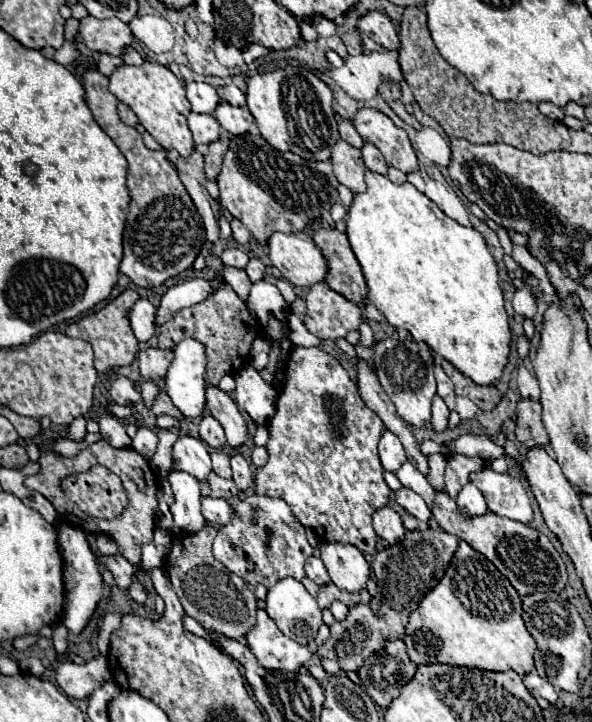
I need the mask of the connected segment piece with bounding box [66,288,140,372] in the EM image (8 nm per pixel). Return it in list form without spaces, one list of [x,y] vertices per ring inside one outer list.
[[[128,288],[118,298],[114,298],[110,304],[106,304],[102,310],[96,310],[94,314],[88,314],[88,316],[80,318],[78,322],[72,322],[72,324],[66,326],[66,336],[82,338],[82,340],[92,344],[94,368],[98,372],[106,372],[108,368],[114,368],[114,366],[128,366],[136,358],[138,340],[136,340],[132,326],[130,326],[130,310],[132,310],[132,306],[136,304],[138,298],[140,298],[138,292]]]

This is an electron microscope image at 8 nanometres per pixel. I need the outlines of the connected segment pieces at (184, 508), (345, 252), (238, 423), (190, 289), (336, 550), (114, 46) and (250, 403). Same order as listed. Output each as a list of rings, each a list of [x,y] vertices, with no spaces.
[[[172,470],[168,474],[168,482],[174,492],[174,524],[186,532],[186,534],[196,534],[196,530],[202,530],[206,520],[200,514],[200,486],[198,480],[192,478],[190,474],[184,474],[184,470]]]
[[[324,226],[316,230],[308,228],[308,234],[328,262],[328,274],[324,282],[350,302],[356,302],[356,306],[362,306],[368,298],[368,286],[362,268],[348,244],[346,232],[338,230],[336,226]]]
[[[206,384],[206,406],[210,414],[222,424],[228,444],[232,448],[238,448],[240,444],[244,444],[248,432],[246,432],[246,422],[236,402],[226,392],[222,392],[218,386]]]
[[[194,278],[194,280],[186,280],[182,284],[172,286],[160,302],[160,308],[156,312],[156,324],[164,324],[168,322],[178,310],[186,308],[186,306],[194,306],[198,302],[202,302],[212,290],[216,290],[222,282],[218,280],[202,280],[202,278]]]
[[[320,542],[320,558],[332,582],[346,592],[360,592],[368,580],[368,562],[352,544]]]
[[[86,16],[80,20],[80,36],[92,52],[104,52],[112,56],[122,56],[126,46],[132,44],[130,26],[118,18],[98,20],[94,16]]]
[[[252,364],[242,366],[234,374],[234,378],[236,378],[234,394],[236,394],[238,406],[244,408],[258,426],[266,424],[268,418],[272,418],[272,414],[276,412],[274,386],[266,384]]]

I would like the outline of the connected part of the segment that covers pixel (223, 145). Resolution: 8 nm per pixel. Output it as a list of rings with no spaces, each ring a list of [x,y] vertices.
[[[224,136],[224,138],[220,138],[220,140],[216,140],[216,142],[212,142],[208,146],[208,152],[204,156],[204,160],[206,160],[206,178],[216,180],[216,176],[220,174],[222,158],[224,158],[224,154],[228,150],[228,142],[230,142],[230,138]]]

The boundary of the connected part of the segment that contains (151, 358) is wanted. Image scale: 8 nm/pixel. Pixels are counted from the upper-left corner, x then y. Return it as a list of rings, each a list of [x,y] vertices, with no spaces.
[[[144,348],[142,352],[138,352],[138,362],[144,378],[160,380],[166,376],[166,370],[172,362],[172,352],[160,348]]]

